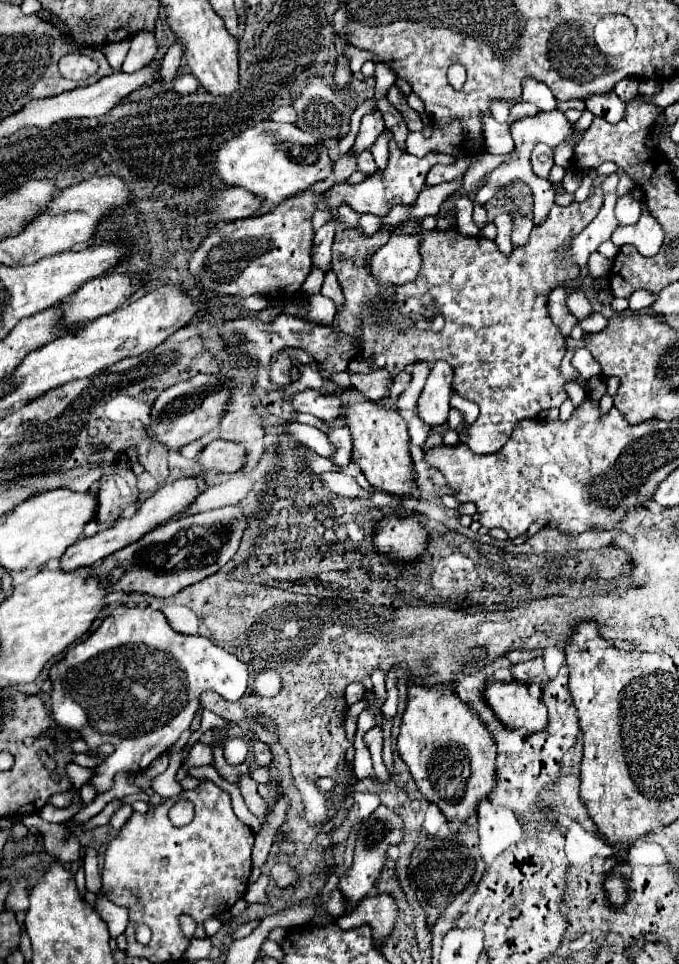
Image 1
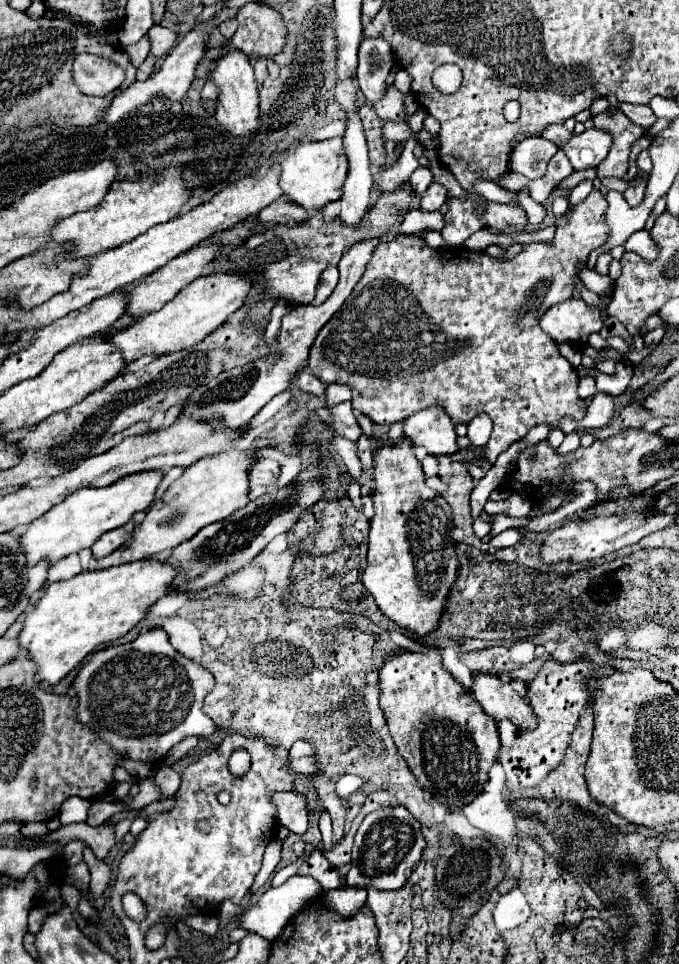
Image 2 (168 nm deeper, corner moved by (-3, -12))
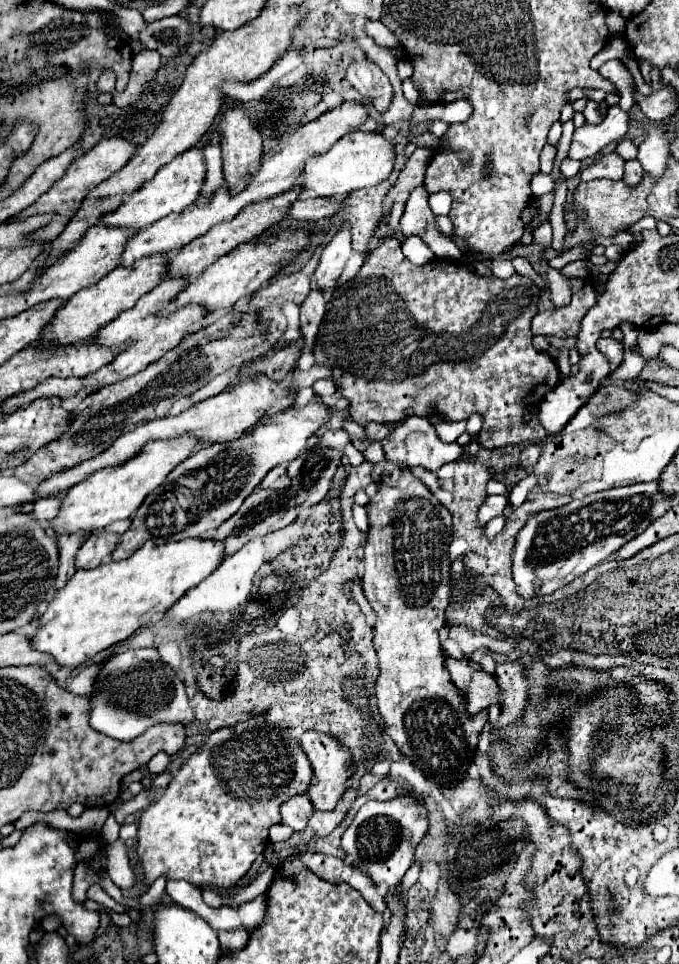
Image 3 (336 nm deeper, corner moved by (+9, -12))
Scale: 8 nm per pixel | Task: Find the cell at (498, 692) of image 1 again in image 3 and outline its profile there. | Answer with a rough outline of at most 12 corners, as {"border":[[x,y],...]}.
{"border":[[446,658],[452,684],[462,690],[470,714],[500,702],[494,676]]}

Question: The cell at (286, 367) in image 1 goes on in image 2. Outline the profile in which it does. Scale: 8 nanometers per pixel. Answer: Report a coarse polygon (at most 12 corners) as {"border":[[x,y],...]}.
{"border":[[300,370],[294,376],[302,392],[324,394],[324,384],[310,372]]}

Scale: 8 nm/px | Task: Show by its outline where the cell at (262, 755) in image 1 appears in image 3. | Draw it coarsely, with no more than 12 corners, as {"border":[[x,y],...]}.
{"border":[[308,730],[300,746],[314,778],[316,810],[334,810],[356,772],[352,750]]}

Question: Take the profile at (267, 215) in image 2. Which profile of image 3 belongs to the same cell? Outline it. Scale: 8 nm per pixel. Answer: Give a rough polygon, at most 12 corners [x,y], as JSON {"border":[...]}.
{"border":[[330,198],[294,202],[288,214],[294,220],[334,216],[342,202]]}

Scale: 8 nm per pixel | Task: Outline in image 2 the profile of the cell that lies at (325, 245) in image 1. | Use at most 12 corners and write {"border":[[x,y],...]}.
{"border":[[326,266],[320,274],[316,298],[322,304],[338,282],[336,266]]}

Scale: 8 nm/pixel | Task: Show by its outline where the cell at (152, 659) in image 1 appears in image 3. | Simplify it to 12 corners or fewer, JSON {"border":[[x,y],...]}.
{"border":[[156,648],[112,656],[90,726],[130,742],[158,722],[194,722]]}

